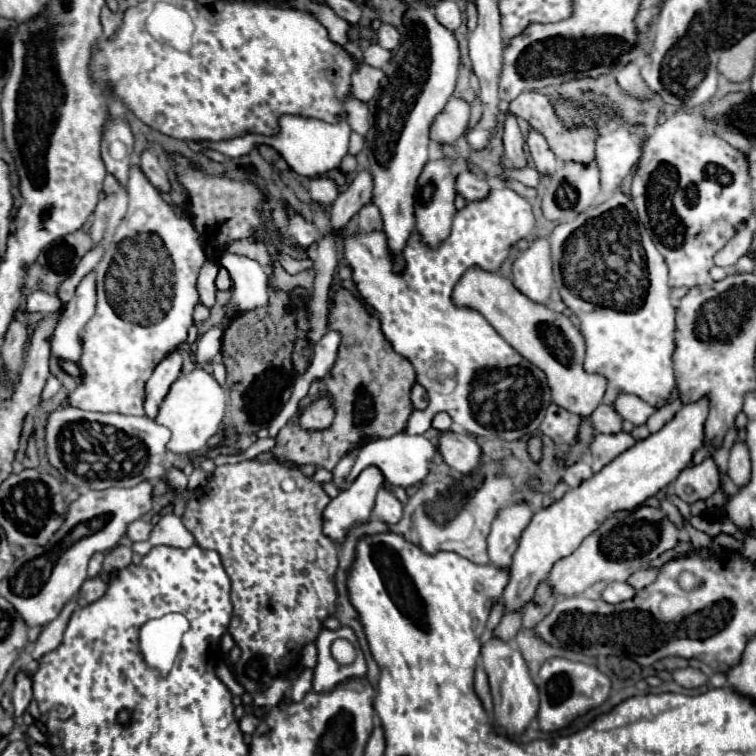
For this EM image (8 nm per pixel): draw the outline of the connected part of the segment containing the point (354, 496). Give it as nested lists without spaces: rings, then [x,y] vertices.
[[[371,465],[359,473],[359,477],[349,483],[347,489],[339,491],[335,499],[323,511],[323,533],[335,543],[341,543],[347,529],[355,523],[369,521],[375,495],[383,487],[383,473]]]

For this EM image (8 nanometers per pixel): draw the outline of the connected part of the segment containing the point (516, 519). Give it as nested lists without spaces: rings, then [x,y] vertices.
[[[511,503],[499,511],[487,537],[487,553],[491,565],[499,569],[509,569],[511,557],[519,545],[519,537],[531,517],[533,509],[527,503]]]

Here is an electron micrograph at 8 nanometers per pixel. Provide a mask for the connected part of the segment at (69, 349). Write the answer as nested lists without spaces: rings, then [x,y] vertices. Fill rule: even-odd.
[[[87,273],[75,291],[75,297],[69,301],[67,309],[59,317],[59,325],[51,337],[51,355],[55,359],[65,361],[79,359],[81,355],[79,337],[83,333],[85,323],[95,313],[95,301],[97,301],[95,275]]]

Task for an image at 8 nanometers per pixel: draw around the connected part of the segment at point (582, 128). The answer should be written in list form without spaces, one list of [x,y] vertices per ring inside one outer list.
[[[525,91],[517,97],[517,115],[523,117],[537,133],[541,133],[551,151],[555,153],[557,159],[561,161],[577,161],[583,165],[589,165],[595,157],[593,157],[593,149],[595,149],[595,139],[599,133],[599,123],[597,125],[567,125],[559,115],[557,115],[557,103],[561,101],[561,95],[543,95],[543,93],[535,93],[535,91]]]

